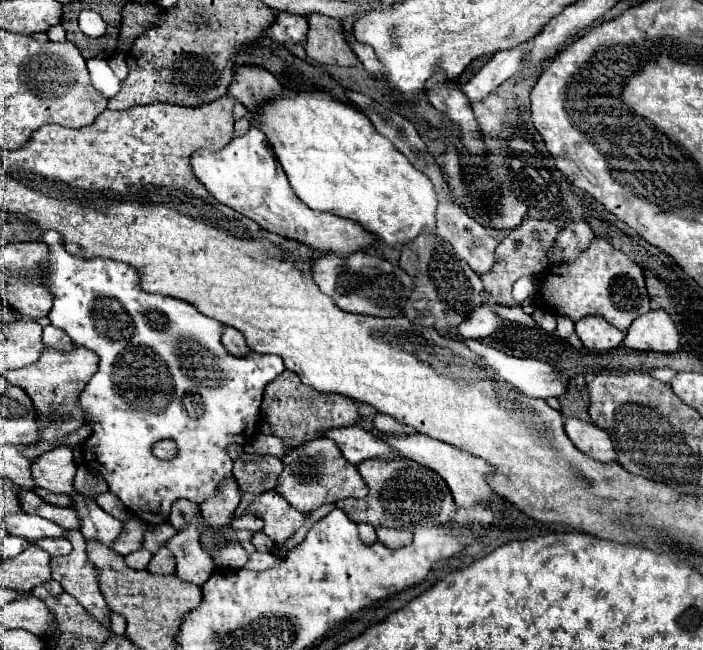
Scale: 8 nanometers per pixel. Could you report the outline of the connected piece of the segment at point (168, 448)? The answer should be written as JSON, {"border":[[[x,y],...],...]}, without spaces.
{"border":[[[161,441],[153,447],[153,453],[159,457],[159,459],[171,459],[175,455],[175,443],[173,441]]]}

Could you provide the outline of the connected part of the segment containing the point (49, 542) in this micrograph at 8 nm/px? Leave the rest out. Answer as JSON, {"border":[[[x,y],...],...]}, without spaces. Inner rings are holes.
{"border":[[[43,539],[41,543],[37,543],[41,549],[45,549],[47,553],[51,553],[51,557],[59,557],[59,555],[69,555],[71,553],[71,543],[67,539]]]}

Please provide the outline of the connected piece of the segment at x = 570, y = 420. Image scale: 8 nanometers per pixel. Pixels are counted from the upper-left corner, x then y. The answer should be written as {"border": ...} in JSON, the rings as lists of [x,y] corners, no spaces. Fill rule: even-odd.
{"border":[[[567,417],[565,433],[573,441],[573,445],[579,447],[579,451],[585,451],[589,457],[603,461],[603,463],[617,459],[609,435],[603,429],[599,429],[597,425],[575,419],[575,417]]]}

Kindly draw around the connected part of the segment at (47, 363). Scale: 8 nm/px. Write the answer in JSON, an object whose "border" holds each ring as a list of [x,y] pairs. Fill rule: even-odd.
{"border":[[[45,345],[41,357],[33,365],[7,373],[7,379],[13,385],[21,387],[33,401],[37,413],[37,425],[39,425],[37,443],[61,441],[85,425],[83,409],[79,407],[79,395],[89,383],[89,379],[93,377],[93,373],[97,371],[97,365],[99,365],[99,357],[81,345],[75,345],[71,351],[55,351],[53,347]]]}

